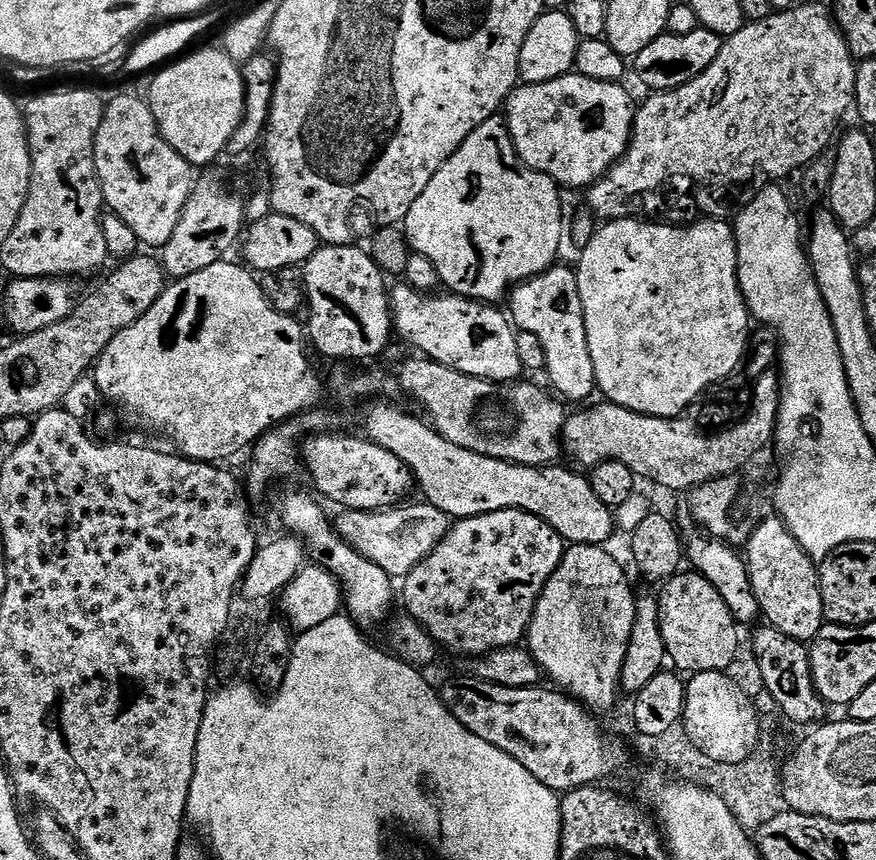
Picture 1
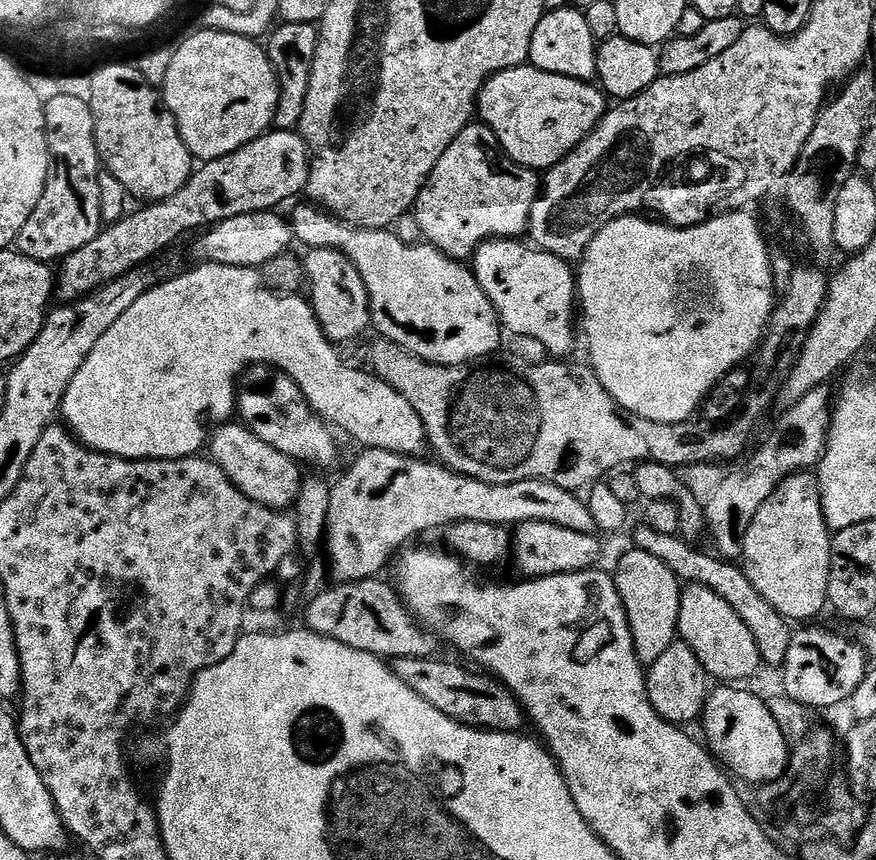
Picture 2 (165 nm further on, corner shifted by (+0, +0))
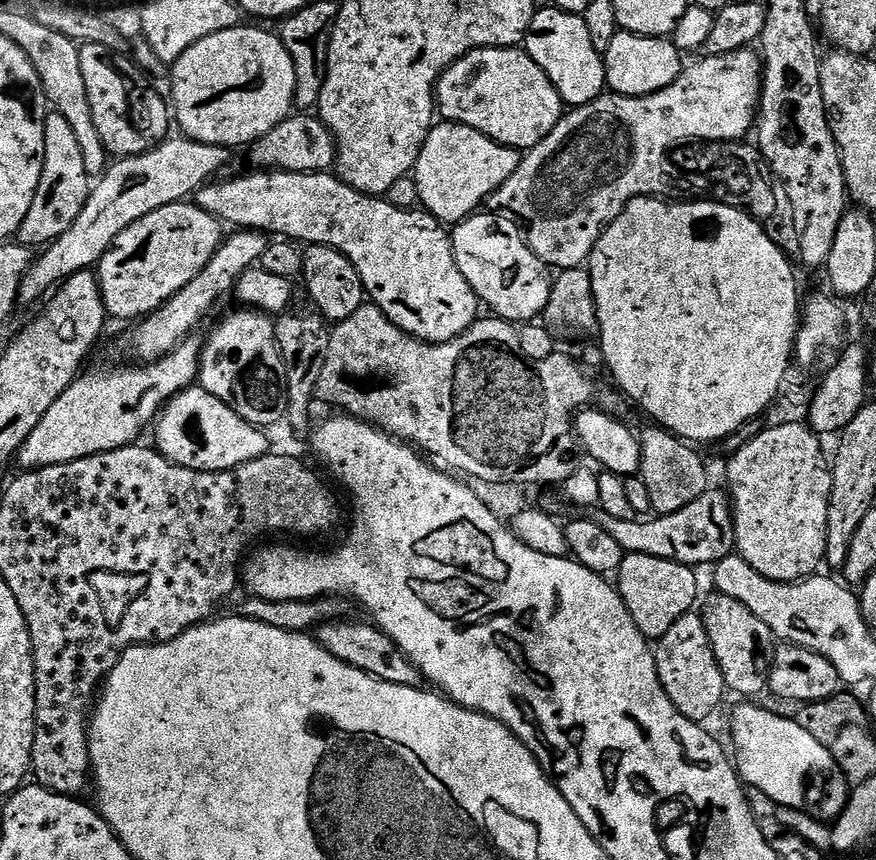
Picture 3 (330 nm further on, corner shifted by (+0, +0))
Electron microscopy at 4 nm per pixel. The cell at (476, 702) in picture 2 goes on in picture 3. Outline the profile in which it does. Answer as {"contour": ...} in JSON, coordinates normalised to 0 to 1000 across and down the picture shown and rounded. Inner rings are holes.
{"contour":[[[385,719],[376,724],[366,726],[360,731],[358,743],[381,765],[395,770],[395,774],[413,779],[436,793],[445,793],[450,798],[468,798],[478,800],[482,787],[478,779],[463,765],[463,760],[436,731],[424,723],[404,726],[394,719]]]}

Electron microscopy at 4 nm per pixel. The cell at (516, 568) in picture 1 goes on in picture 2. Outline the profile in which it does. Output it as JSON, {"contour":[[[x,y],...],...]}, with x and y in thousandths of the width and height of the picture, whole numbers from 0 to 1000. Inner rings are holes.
{"contour":[[[600,607],[588,610],[583,645],[589,645],[589,660],[598,672],[619,670],[647,670],[655,665],[669,665],[682,659],[685,651],[685,628],[680,621],[660,621],[660,616],[646,616],[646,612],[632,612],[628,607]]]}

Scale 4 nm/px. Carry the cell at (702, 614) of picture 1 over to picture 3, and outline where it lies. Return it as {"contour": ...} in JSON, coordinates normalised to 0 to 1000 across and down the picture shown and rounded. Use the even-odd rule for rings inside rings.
{"contour":[[[813,691],[804,707],[801,702],[801,715],[806,737],[811,737],[815,765],[820,765],[820,774],[824,779],[828,801],[832,806],[841,805],[845,812],[866,810],[877,800],[881,760],[888,752],[879,728],[874,728],[870,719],[856,714],[856,709],[847,705],[847,700],[838,700],[838,695],[821,691]]]}

